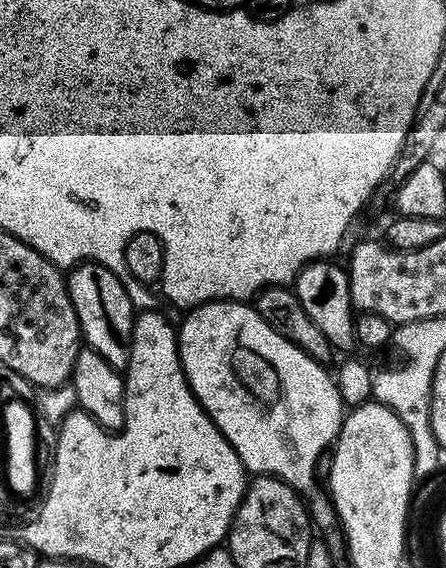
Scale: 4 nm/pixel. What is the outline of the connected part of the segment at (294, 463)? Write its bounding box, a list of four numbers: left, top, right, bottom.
[177,301,347,491]

